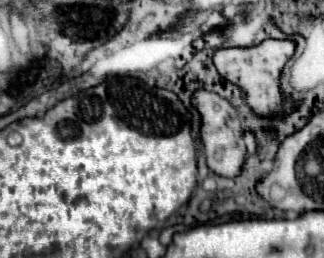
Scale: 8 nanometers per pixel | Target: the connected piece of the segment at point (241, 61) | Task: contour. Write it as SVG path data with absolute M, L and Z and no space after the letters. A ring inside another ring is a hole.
M264 40L262 44L258 46L252 46L252 48L220 48L214 52L214 66L218 68L220 76L224 76L226 80L230 80L232 84L240 86L244 92L246 92L246 102L252 106L252 110L260 116L272 116L272 114L280 114L282 110L284 112L290 112L290 104L284 104L284 96L280 92L280 86L278 86L278 78L280 78L280 70L282 66L286 64L286 60L294 54L294 42L292 40Z

